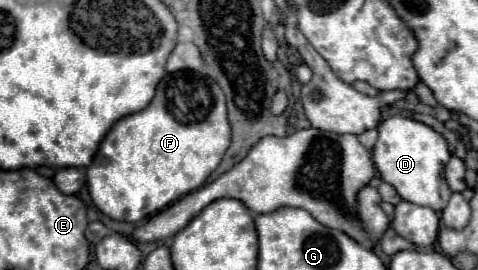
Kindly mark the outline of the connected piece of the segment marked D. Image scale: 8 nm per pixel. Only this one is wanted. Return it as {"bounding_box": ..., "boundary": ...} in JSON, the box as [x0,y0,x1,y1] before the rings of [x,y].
{"bounding_box":[372,115,452,211],"boundary":[[[392,115],[378,125],[378,141],[372,149],[374,165],[380,171],[380,177],[390,183],[404,201],[442,211],[452,195],[448,185],[444,185],[444,161],[450,157],[448,141],[420,121]]]}

